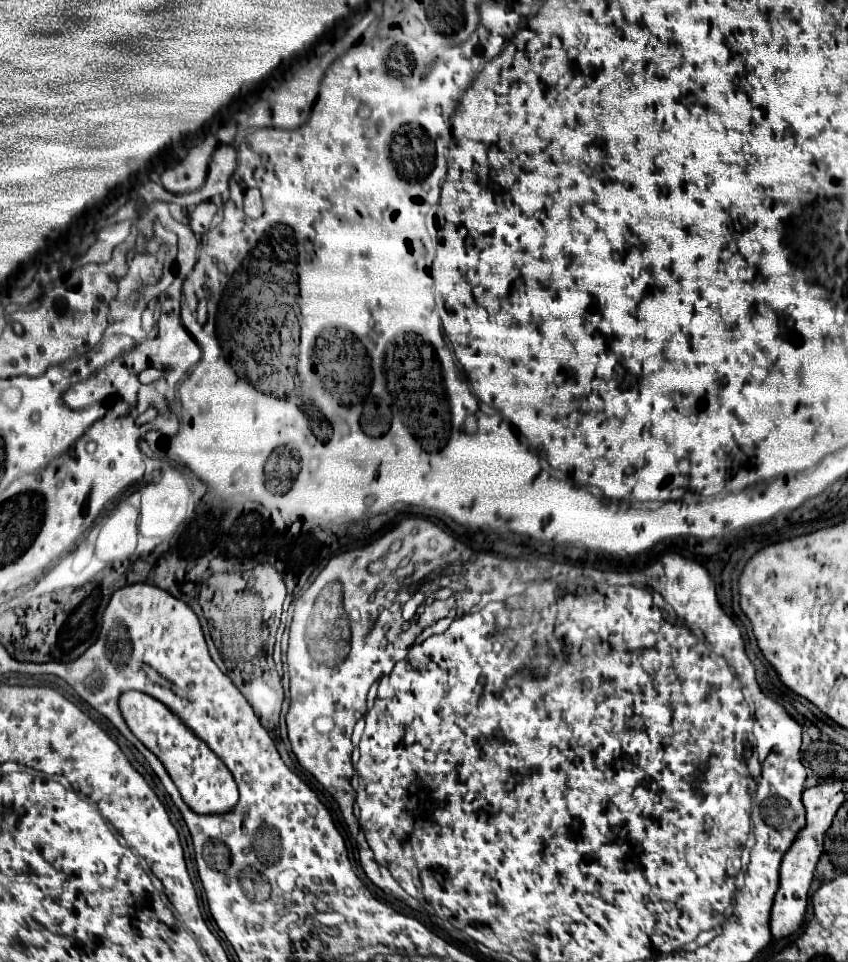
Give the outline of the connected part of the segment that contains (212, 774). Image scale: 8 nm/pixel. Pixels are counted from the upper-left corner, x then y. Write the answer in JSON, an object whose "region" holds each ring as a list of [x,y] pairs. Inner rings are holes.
{"region":[[[125,691],[119,697],[119,709],[131,733],[151,753],[155,753],[157,759],[161,759],[163,767],[177,785],[183,801],[193,807],[195,813],[223,815],[237,805],[239,791],[233,775],[229,775],[229,769],[209,751],[209,747],[205,747],[205,743],[201,743],[201,739],[197,739],[187,727],[181,727],[177,715],[173,715],[163,703],[157,703],[157,699],[139,691]]]}

